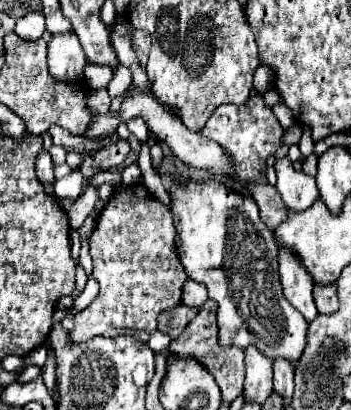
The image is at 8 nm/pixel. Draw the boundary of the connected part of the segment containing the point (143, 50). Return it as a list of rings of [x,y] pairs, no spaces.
[[[133,28],[131,44],[133,44],[133,50],[135,50],[137,58],[139,58],[139,64],[145,66],[147,64],[147,56],[149,56],[149,48],[151,48],[151,36],[145,30]]]

